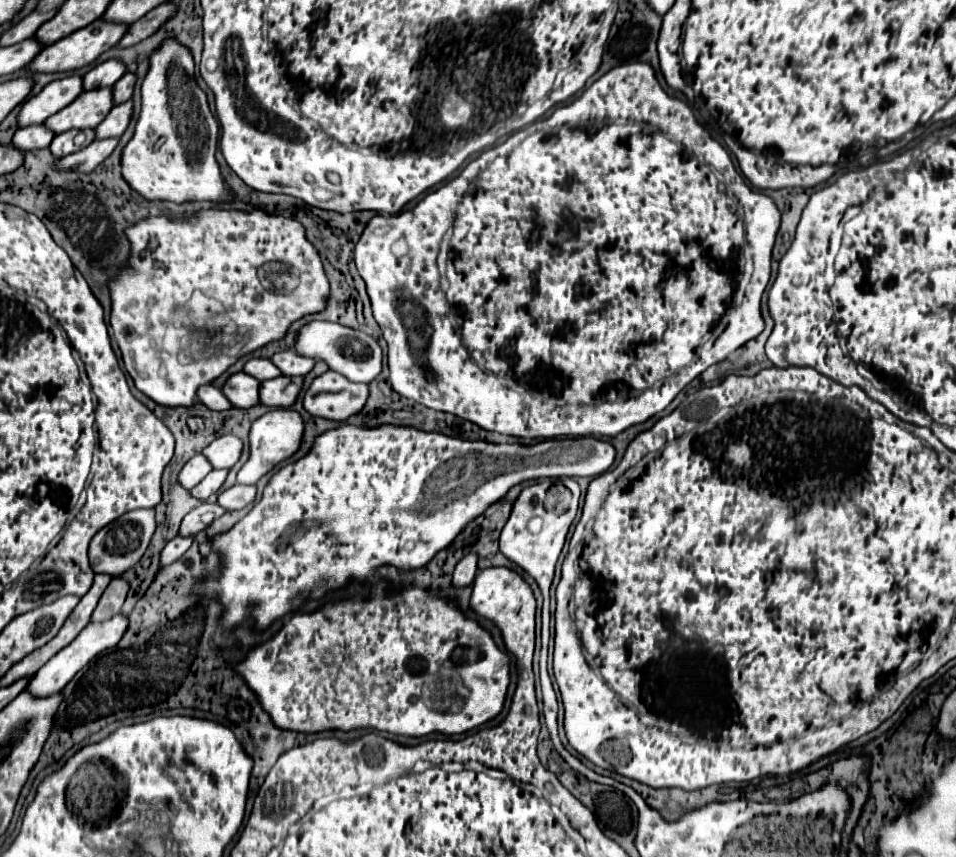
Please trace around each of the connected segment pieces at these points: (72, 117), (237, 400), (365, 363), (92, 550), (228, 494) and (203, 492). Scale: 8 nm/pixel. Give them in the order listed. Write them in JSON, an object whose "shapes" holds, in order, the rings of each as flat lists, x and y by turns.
{"shapes":[[[111,87,83,91,71,105,51,115,45,121,45,125,55,133,63,133,69,129,95,129,107,117,111,107,113,107]],[[235,373,223,387,225,397,233,403,233,407,249,409,259,403,259,381,247,373]],[[311,321,301,329,295,351,305,357,323,359,329,365,329,369,345,375,349,381,355,381,355,383,371,383,381,373,381,367,383,367,383,351,379,343,373,337,361,331,343,327,339,323]],[[135,509,131,513,125,513,123,517,115,519,111,525,103,527,91,541,89,547,89,559,95,573,109,573,113,577,125,573,131,569,145,553,153,533,155,533,155,509]],[[233,485,223,493,219,493,217,503,227,511,237,511,251,505,255,501,255,495,257,495,255,485]],[[213,469,199,485,195,485,195,487,191,489,193,497,197,497,197,499,201,499,201,501,207,501,209,495,213,495,213,493,217,493,217,491,221,489,221,485,223,485,225,479,227,479,227,473,229,473,229,469]]]}

